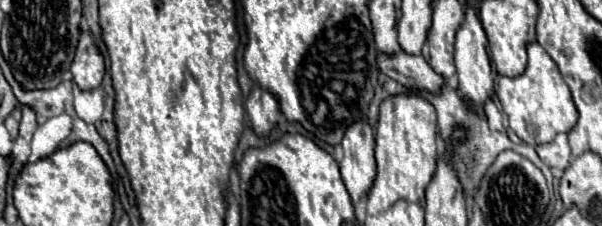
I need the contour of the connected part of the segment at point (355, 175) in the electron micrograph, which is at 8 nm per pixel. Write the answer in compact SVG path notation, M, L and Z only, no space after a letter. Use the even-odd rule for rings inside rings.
M363 120L347 128L341 142L345 158L339 164L343 184L351 196L351 202L357 204L367 196L371 180L375 180L375 138L371 126Z

